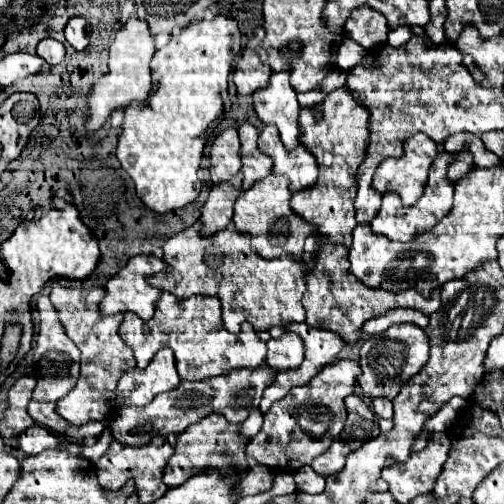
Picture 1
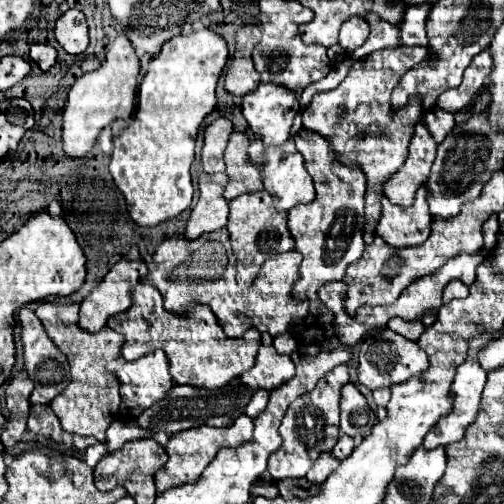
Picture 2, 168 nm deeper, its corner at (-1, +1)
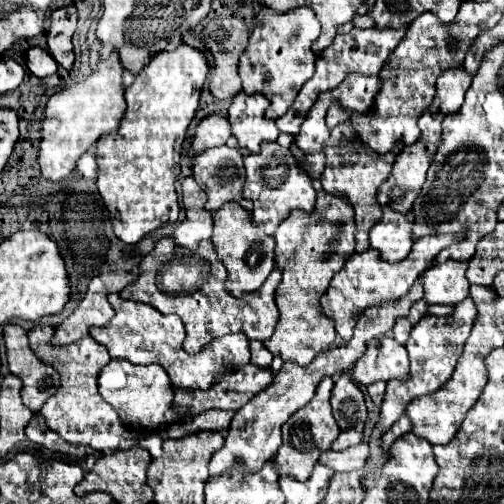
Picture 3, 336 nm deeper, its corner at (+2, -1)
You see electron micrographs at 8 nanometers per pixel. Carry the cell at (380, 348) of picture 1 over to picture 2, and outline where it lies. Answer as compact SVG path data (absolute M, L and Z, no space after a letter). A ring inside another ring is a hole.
M382 328L378 332L368 332L368 336L360 344L358 360L360 360L358 380L370 390L406 382L412 376L420 376L428 368L428 356L420 350L420 346L412 340L406 340L404 336L398 336L396 332L390 332L388 328Z

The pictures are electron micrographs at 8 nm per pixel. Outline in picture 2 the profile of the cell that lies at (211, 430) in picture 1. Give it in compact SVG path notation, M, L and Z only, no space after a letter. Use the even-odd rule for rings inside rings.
M238 416L238 420L234 422L234 426L230 428L210 428L210 426L198 426L198 428L190 428L186 432L178 432L178 436L170 436L168 446L166 446L166 454L168 454L168 462L154 474L154 484L158 492L164 492L168 488L176 488L182 484L194 484L200 474L204 472L204 468L212 462L212 458L216 456L216 452L220 448L226 446L240 446L242 442L248 442L252 438L252 420L248 416Z

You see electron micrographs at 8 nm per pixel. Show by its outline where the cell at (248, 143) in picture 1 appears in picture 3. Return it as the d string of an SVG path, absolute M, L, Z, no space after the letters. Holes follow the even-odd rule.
M217 146L209 148L203 154L197 154L193 158L193 178L207 190L207 210L215 212L219 210L225 202L241 202L245 210L253 210L253 202L243 198L243 180L245 180L245 168L243 168L243 156L237 148L229 146Z

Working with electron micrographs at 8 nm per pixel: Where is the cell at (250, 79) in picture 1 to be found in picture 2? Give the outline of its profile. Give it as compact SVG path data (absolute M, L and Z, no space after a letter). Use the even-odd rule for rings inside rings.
M232 56L224 74L224 90L234 96L244 96L260 84L260 76L254 70L250 58Z

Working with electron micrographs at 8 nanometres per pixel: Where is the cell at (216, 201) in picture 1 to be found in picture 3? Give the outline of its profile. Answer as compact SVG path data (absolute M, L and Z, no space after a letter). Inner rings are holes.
M187 176L183 180L181 190L183 190L185 220L177 226L177 230L173 232L173 238L175 238L175 244L195 250L201 240L211 238L213 216L209 210L205 210L207 192L193 180L193 176Z

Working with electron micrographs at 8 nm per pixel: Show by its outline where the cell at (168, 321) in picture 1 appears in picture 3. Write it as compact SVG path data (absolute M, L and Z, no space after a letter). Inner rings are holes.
M111 294L109 302L115 308L115 316L109 324L91 328L91 336L103 346L107 346L111 358L123 358L133 364L161 364L175 388L183 390L207 390L213 386L215 378L235 372L237 368L251 362L249 352L249 338L243 332L227 334L223 338L213 340L211 344L203 346L197 354L187 354L183 350L185 340L185 326L179 316L165 316L153 306L147 306L143 302L125 300L121 294Z

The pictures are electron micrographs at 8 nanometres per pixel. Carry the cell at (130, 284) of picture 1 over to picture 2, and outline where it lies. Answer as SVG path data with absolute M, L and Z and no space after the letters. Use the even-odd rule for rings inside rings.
M128 260L114 264L102 282L80 304L80 328L98 332L106 326L110 316L124 312L132 304L130 288L138 284L140 268L140 262Z

